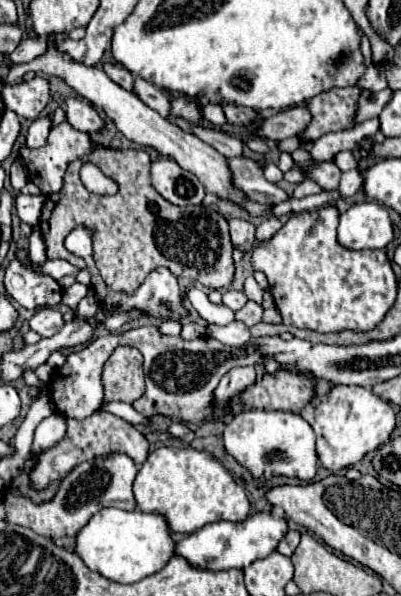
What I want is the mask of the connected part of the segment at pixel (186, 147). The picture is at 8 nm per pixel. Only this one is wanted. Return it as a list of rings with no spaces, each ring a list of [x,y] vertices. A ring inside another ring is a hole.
[[[49,46],[49,50],[35,58],[33,62],[29,62],[29,70],[33,70],[35,74],[47,74],[47,76],[59,76],[63,78],[71,88],[75,88],[83,98],[87,98],[91,104],[95,104],[97,108],[103,108],[105,114],[117,124],[117,130],[121,130],[131,142],[137,142],[141,146],[151,146],[155,148],[161,156],[165,158],[175,158],[177,164],[189,172],[193,172],[203,184],[205,184],[205,190],[207,192],[213,192],[217,194],[219,198],[229,198],[233,202],[237,202],[239,206],[247,208],[247,212],[251,216],[261,216],[261,214],[275,214],[275,216],[281,216],[281,214],[289,214],[289,212],[313,212],[313,210],[319,210],[323,206],[327,206],[329,202],[335,202],[341,198],[339,190],[325,190],[321,194],[315,194],[315,196],[307,196],[303,200],[297,200],[297,198],[291,198],[291,202],[281,202],[277,206],[263,206],[263,204],[255,204],[251,200],[247,200],[247,196],[235,188],[231,188],[231,172],[229,172],[229,166],[227,166],[227,160],[223,154],[219,154],[215,148],[211,148],[209,144],[205,144],[203,140],[199,140],[197,136],[189,134],[189,132],[183,132],[179,126],[171,124],[169,120],[161,118],[155,110],[151,110],[145,102],[141,102],[135,94],[123,90],[119,84],[111,82],[111,78],[107,78],[107,74],[95,66],[83,66],[79,62],[73,62],[69,56],[61,54],[57,50],[57,46]]]

